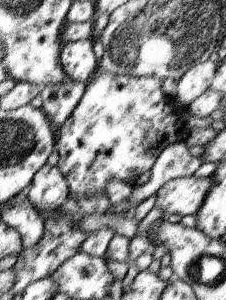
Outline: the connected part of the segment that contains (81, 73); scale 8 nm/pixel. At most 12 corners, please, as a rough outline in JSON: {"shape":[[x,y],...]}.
{"shape":[[89,39],[63,45],[69,79],[85,83],[96,71]]}

